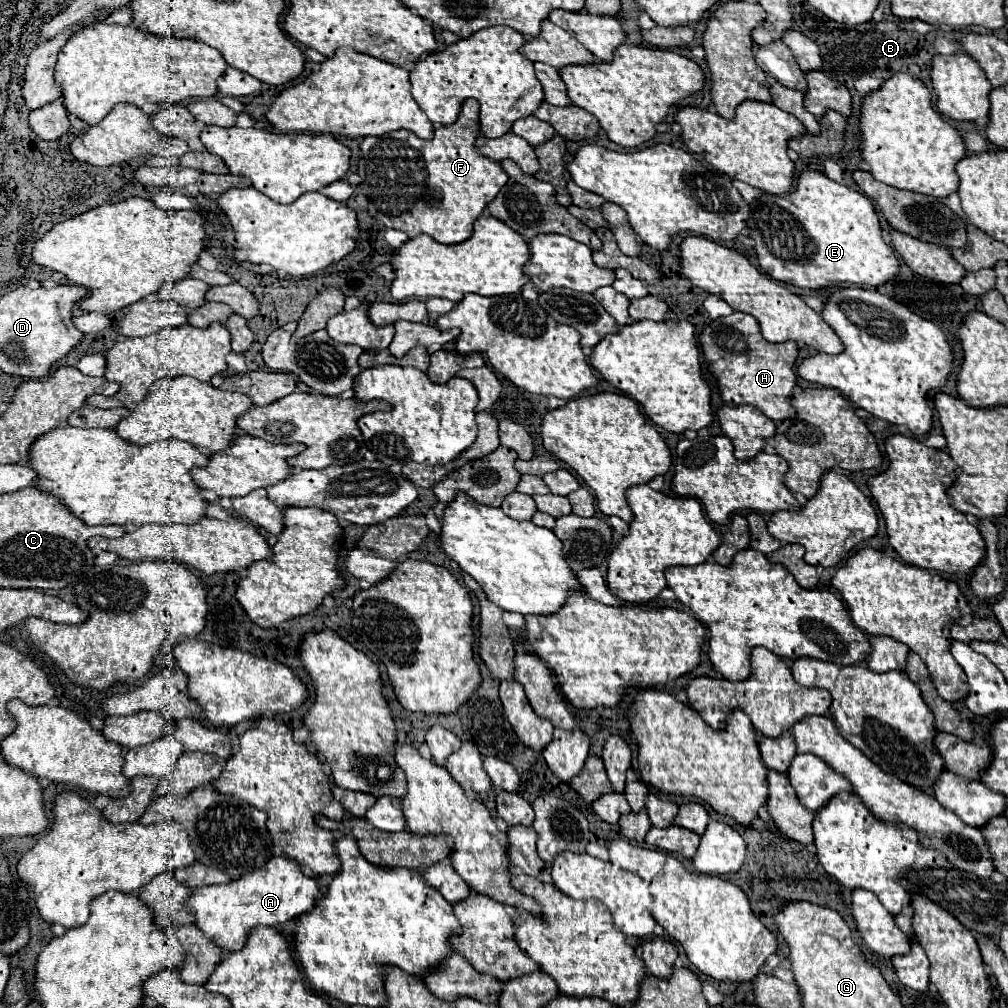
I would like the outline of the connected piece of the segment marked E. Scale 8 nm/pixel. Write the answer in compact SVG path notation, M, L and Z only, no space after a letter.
M802 170L800 176L798 176L798 184L794 190L788 192L788 196L760 196L754 204L750 204L750 218L748 218L748 230L750 230L750 238L756 242L754 250L756 250L756 256L758 256L758 264L762 268L764 274L772 276L774 280L780 280L780 282L788 282L788 284L794 284L794 286L800 286L800 288L826 288L826 286L840 286L840 284L850 284L850 286L880 286L884 282L888 282L890 278L894 278L898 274L898 258L896 258L896 252L884 242L882 238L882 228L880 228L880 222L878 222L878 214L874 210L874 204L870 198L866 198L862 192L856 192L848 186L842 186L830 178L826 178L822 172L816 172L816 170Z

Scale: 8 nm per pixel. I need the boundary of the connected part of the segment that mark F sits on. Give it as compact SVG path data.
M468 98L462 104L458 120L450 126L436 128L432 140L422 140L410 130L394 130L384 136L362 138L360 158L358 162L350 162L352 168L346 178L354 186L354 194L362 194L368 198L368 212L372 218L376 218L388 228L406 232L410 238L418 234L428 234L442 244L458 244L470 238L472 222L482 214L486 204L496 198L496 194L508 180L506 172L498 166L498 162L474 150L474 140L480 134L478 108L478 102Z

